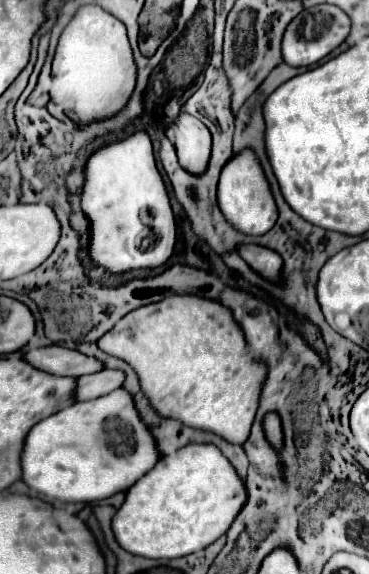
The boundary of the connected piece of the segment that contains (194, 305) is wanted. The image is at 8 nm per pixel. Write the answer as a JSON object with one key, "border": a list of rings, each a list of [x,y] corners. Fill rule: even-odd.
{"border":[[[175,294],[161,302],[139,306],[123,316],[97,344],[103,352],[123,358],[135,368],[143,392],[161,416],[177,418],[191,428],[217,432],[235,444],[243,444],[249,438],[267,366],[261,360],[253,360],[241,324],[235,320],[231,308],[219,300],[207,300],[197,294]]]}

